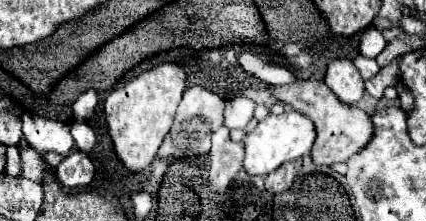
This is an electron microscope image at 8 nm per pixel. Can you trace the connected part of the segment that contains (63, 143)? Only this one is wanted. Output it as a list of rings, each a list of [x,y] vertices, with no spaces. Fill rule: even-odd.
[[[29,113],[23,115],[23,135],[41,155],[49,151],[57,151],[63,155],[65,153],[63,149],[71,151],[73,147],[69,125],[61,121],[51,121],[37,115],[29,115]]]

